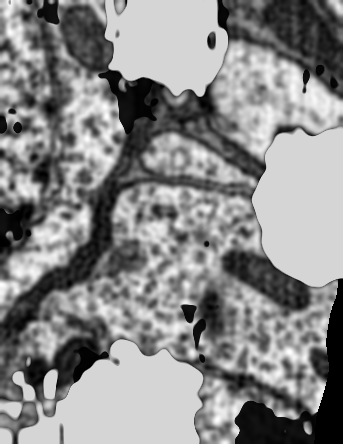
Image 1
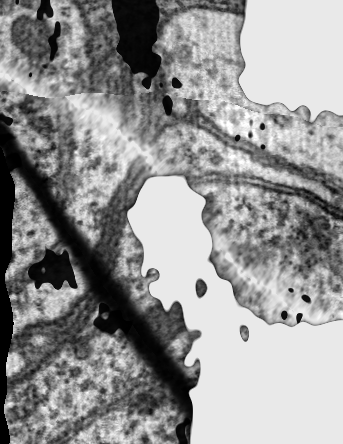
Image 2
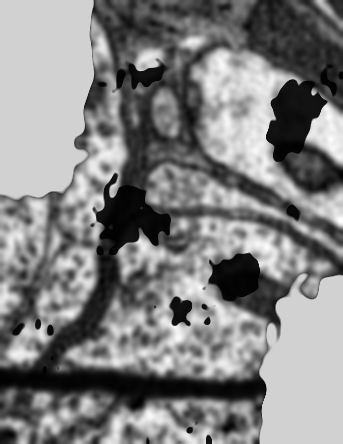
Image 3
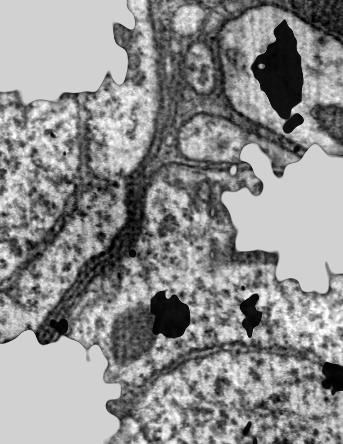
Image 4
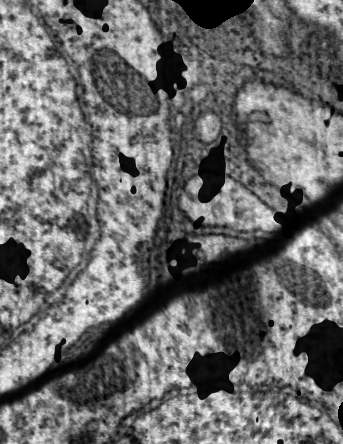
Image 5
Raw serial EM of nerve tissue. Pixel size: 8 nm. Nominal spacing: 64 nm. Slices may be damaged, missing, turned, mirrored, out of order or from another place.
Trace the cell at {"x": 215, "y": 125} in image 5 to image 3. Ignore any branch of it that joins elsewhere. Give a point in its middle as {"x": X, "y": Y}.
{"x": 166, "y": 113}

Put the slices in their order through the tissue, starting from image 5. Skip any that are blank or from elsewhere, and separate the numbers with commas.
5, 1, 3, 4, 2

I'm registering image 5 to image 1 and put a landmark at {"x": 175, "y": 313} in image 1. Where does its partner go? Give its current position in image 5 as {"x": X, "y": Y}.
{"x": 192, "y": 316}

